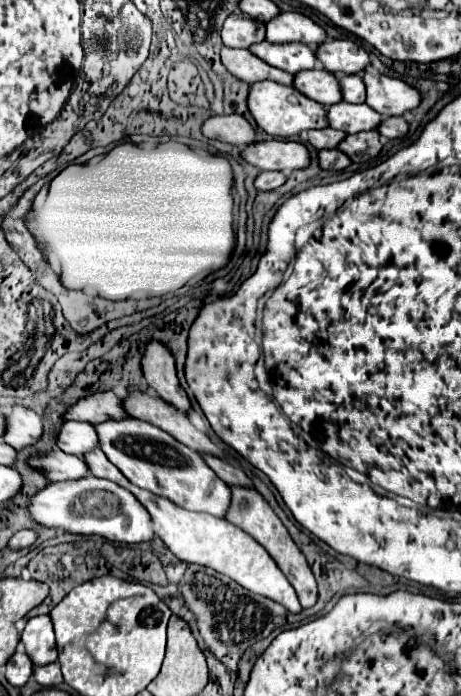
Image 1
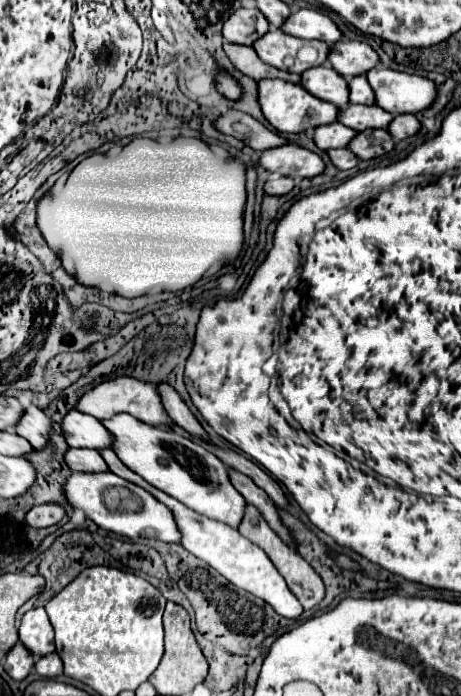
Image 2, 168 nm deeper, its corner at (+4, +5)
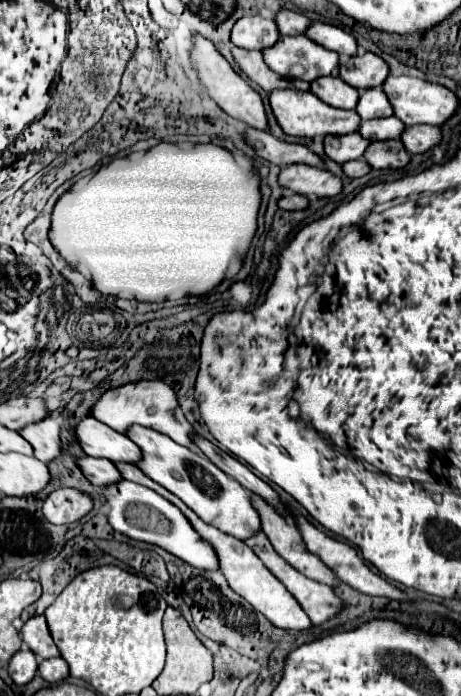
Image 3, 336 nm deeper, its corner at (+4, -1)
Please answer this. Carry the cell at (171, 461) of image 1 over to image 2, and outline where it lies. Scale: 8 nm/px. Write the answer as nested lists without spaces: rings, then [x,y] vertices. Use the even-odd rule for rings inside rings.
[[[119,412],[119,416],[105,420],[103,426],[113,434],[113,450],[121,458],[121,462],[143,476],[149,484],[161,488],[169,496],[177,498],[179,502],[207,518],[219,520],[233,528],[241,524],[247,502],[233,488],[225,464],[217,456],[213,456],[213,452],[177,432],[153,428],[141,420],[135,420],[127,412]]]

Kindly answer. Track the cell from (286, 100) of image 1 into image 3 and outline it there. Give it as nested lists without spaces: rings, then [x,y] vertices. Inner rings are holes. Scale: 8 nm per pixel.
[[[293,88],[285,90],[273,90],[269,94],[271,110],[277,118],[277,124],[283,128],[287,136],[299,136],[299,138],[313,138],[313,136],[327,136],[327,134],[349,134],[355,132],[361,118],[355,114],[355,110],[341,110],[333,108],[325,102],[321,102],[311,92],[297,92]]]

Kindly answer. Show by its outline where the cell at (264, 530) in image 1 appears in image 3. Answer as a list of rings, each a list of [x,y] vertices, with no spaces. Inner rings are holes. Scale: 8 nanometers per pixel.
[[[257,532],[253,538],[247,538],[245,540],[245,544],[261,558],[261,562],[275,574],[275,578],[295,596],[295,600],[301,604],[301,608],[305,610],[305,614],[311,618],[311,622],[317,626],[317,624],[321,624],[321,622],[325,622],[327,618],[331,618],[335,612],[339,612],[341,610],[341,606],[343,606],[343,602],[335,596],[335,592],[333,592],[333,588],[331,586],[327,586],[327,584],[323,584],[323,582],[317,582],[317,580],[309,580],[307,576],[303,576],[299,570],[295,570],[291,564],[287,564],[277,552],[275,552],[275,548],[271,546],[271,542],[269,542],[269,538],[263,534],[263,532]]]

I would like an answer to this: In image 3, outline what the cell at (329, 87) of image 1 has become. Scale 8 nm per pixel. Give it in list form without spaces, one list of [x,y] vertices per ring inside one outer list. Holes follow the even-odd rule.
[[[321,76],[311,82],[311,92],[327,102],[333,108],[343,108],[343,110],[353,110],[357,106],[359,90],[343,82],[339,76]]]

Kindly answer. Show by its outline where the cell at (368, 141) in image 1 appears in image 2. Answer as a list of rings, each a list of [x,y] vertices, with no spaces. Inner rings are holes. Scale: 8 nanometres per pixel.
[[[365,130],[359,132],[357,138],[349,144],[349,150],[361,160],[371,160],[391,152],[393,146],[395,142],[387,130]]]

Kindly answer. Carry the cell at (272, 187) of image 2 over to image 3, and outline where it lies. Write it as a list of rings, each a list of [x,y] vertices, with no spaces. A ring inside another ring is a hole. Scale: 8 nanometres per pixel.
[[[301,194],[283,196],[279,200],[279,208],[283,208],[283,210],[303,210],[303,208],[307,208],[307,204],[309,204],[309,200],[305,196],[301,196]]]

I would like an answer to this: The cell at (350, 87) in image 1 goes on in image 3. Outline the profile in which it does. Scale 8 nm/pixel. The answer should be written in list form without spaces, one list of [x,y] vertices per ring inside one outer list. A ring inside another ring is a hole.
[[[367,88],[359,96],[359,102],[357,102],[355,112],[363,120],[371,120],[371,118],[391,116],[393,114],[393,108],[391,108],[391,104],[385,98],[385,92],[381,88]]]

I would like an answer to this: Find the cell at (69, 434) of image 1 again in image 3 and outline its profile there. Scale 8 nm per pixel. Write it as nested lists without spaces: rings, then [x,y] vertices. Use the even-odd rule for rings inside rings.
[[[93,416],[81,420],[75,428],[77,442],[87,456],[107,458],[111,462],[137,462],[141,460],[141,450],[125,434],[109,430],[109,426],[97,422]]]

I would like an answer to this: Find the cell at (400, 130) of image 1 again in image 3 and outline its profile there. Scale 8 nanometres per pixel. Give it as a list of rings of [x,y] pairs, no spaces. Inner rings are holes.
[[[431,124],[407,126],[401,134],[401,142],[411,154],[427,152],[429,148],[433,148],[435,144],[441,142],[441,130],[437,126],[431,126]]]

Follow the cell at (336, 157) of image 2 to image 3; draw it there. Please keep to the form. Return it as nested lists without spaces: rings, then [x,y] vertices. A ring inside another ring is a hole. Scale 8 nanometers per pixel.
[[[363,158],[343,162],[341,166],[343,166],[343,172],[345,172],[349,178],[359,178],[359,176],[365,176],[365,174],[371,170],[371,166],[369,166]]]

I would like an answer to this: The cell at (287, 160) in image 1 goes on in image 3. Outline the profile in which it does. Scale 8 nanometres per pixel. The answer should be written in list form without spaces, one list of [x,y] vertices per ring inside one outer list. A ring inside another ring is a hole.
[[[291,164],[281,168],[279,184],[297,194],[315,194],[315,196],[335,196],[341,192],[341,178],[333,176],[325,168]]]

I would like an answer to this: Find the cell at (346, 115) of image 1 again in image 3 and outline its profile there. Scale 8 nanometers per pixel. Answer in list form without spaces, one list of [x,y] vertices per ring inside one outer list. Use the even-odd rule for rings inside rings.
[[[375,118],[375,120],[361,120],[359,124],[359,134],[367,140],[391,140],[391,138],[399,138],[403,132],[405,124],[395,118]]]

